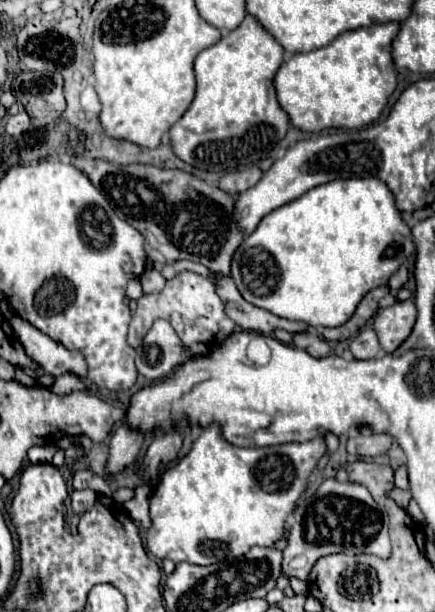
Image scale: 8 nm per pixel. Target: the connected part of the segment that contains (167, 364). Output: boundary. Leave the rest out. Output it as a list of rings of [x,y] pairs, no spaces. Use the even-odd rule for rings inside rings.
[[[157,320],[153,324],[137,352],[137,372],[149,382],[169,376],[179,364],[191,358],[189,350],[183,346],[183,342],[167,320]]]

